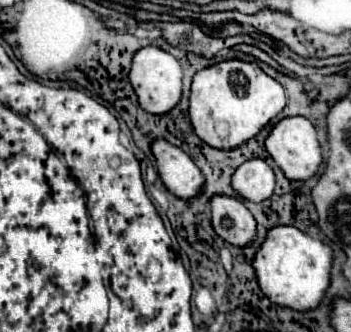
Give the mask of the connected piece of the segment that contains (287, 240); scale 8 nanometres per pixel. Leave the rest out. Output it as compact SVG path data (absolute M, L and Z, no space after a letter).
M274 226L268 230L262 246L256 250L252 266L258 286L270 302L294 310L312 310L320 304L326 288L330 286L332 250L294 226Z

